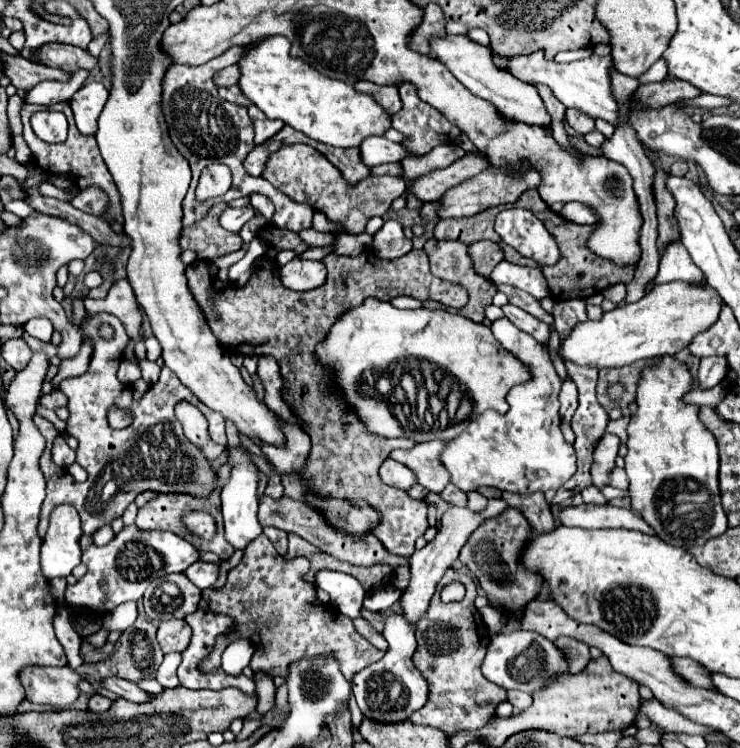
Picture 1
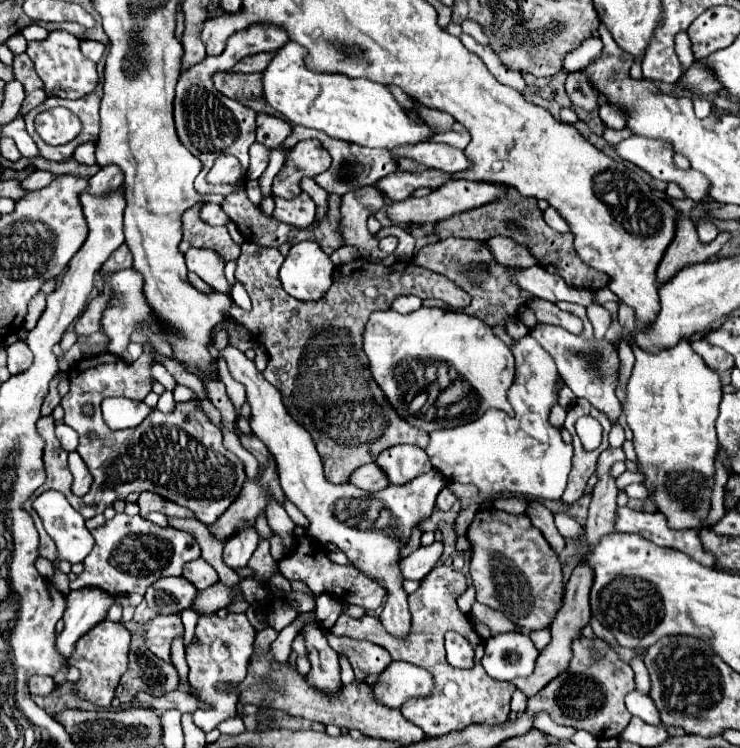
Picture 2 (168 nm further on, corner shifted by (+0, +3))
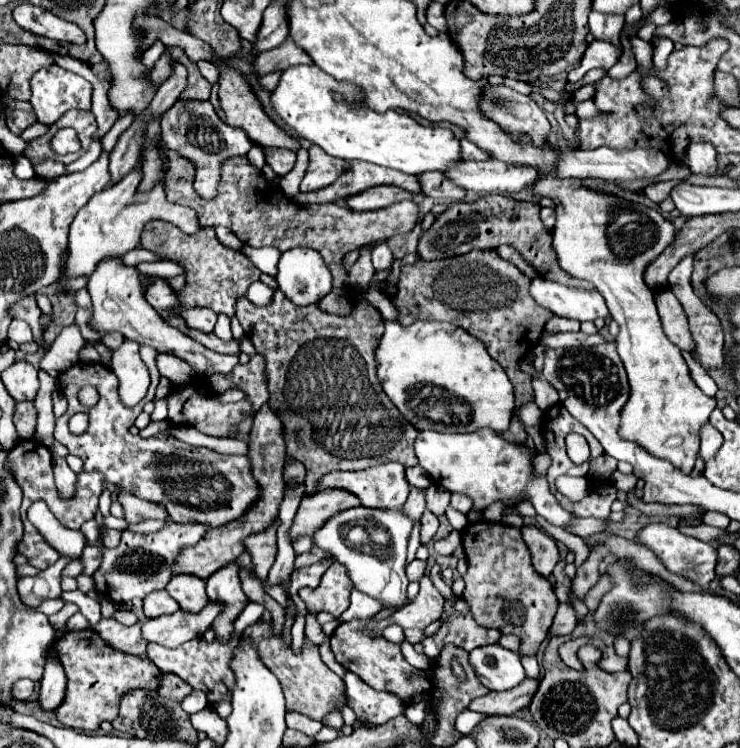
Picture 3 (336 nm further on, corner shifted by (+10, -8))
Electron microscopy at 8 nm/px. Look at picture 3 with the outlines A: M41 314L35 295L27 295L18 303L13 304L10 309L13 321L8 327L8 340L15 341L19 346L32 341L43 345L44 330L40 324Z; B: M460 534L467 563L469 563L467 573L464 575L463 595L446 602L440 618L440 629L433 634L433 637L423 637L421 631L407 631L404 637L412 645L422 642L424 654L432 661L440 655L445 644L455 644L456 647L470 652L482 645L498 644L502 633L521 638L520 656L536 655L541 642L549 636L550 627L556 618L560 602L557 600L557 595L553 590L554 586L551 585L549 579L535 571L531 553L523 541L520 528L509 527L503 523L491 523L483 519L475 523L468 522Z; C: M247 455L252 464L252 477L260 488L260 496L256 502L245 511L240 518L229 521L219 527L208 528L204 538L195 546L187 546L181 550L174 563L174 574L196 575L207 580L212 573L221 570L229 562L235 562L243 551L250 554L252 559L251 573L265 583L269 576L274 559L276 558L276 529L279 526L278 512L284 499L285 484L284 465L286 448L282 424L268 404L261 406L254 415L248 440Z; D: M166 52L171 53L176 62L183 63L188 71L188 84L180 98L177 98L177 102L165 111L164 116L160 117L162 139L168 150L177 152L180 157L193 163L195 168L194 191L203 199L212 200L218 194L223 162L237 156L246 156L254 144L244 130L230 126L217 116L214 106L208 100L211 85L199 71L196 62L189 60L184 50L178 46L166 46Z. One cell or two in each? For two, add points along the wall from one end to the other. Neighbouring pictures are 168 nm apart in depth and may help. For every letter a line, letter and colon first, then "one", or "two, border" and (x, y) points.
A: two, border (13, 318), (20, 318), (27, 323), (32, 331), (34, 340)
B: two, border (462, 596), (476, 622), (483, 626), (495, 627), (502, 632)
C: two, border (277, 520), (260, 532), (251, 534), (243, 542), (246, 550)
D: two, border (180, 98), (194, 98), (207, 100)

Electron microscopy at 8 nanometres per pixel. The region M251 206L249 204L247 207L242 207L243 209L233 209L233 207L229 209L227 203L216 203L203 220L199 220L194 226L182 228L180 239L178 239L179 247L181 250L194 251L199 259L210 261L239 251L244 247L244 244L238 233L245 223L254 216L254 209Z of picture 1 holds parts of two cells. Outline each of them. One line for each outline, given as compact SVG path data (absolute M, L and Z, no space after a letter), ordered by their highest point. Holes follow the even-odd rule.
M224 202L216 203L203 220L194 226L182 228L178 245L181 250L191 250L199 259L217 260L228 253L234 253L244 247L240 235L227 231L219 222L220 215L229 209Z
M248 205L242 207L243 209L226 209L221 215L219 222L227 231L239 233L240 229L254 216L254 209Z

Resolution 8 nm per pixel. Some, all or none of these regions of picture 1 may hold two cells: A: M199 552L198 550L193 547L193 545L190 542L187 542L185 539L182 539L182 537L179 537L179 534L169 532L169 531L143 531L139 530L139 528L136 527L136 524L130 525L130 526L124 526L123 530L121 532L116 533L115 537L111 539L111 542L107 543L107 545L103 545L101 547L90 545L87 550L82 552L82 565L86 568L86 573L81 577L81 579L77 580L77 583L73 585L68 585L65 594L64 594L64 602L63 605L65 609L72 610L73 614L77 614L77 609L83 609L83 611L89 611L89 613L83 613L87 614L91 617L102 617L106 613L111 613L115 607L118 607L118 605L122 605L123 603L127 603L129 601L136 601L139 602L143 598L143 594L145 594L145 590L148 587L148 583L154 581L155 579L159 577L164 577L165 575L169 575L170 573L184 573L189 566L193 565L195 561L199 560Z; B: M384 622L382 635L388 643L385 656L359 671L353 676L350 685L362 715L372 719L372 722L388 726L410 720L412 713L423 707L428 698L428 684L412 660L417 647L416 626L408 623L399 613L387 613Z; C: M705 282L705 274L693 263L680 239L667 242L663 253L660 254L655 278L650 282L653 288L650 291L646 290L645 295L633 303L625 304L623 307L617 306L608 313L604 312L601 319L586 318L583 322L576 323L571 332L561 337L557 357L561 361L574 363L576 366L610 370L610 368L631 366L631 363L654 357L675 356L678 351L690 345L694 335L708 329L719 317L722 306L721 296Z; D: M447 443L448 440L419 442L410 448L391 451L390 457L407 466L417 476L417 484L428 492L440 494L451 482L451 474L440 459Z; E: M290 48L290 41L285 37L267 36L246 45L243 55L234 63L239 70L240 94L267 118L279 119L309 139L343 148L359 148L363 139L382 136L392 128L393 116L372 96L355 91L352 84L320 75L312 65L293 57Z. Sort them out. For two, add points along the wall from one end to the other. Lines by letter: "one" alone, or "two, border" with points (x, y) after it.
A: one
B: one
C: two, border (704, 283), (689, 284), (673, 280), (653, 286)
D: one
E: one

